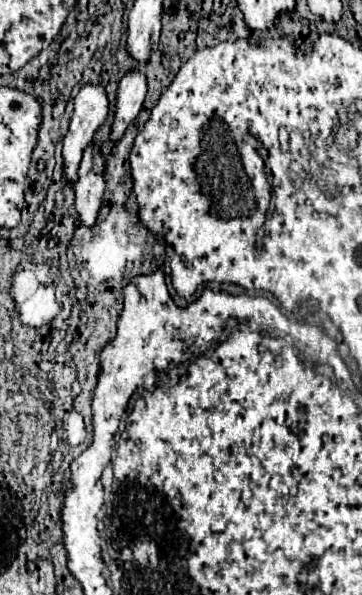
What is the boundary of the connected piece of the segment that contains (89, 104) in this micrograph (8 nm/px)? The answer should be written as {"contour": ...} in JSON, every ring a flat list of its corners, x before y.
{"contour":[[85,84,75,98,75,110,71,116,69,132,63,140,65,174,71,182,77,180,77,170,85,146,93,140,97,128,103,124,107,114,109,100,105,88,101,84]]}

